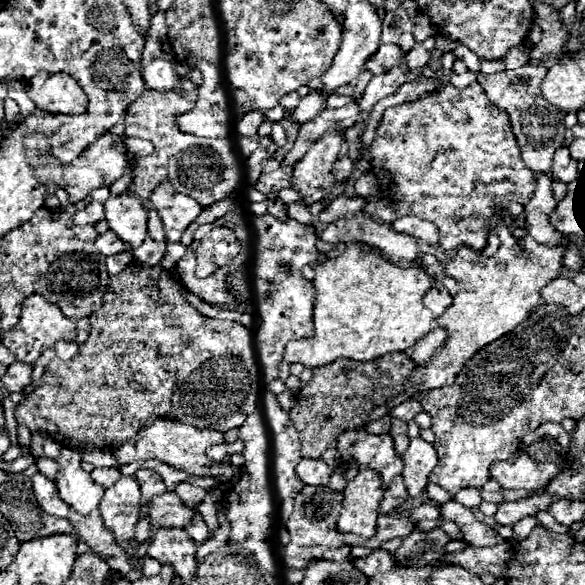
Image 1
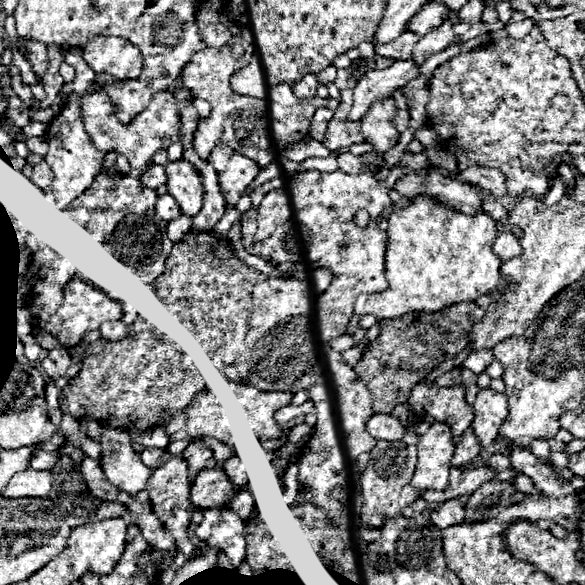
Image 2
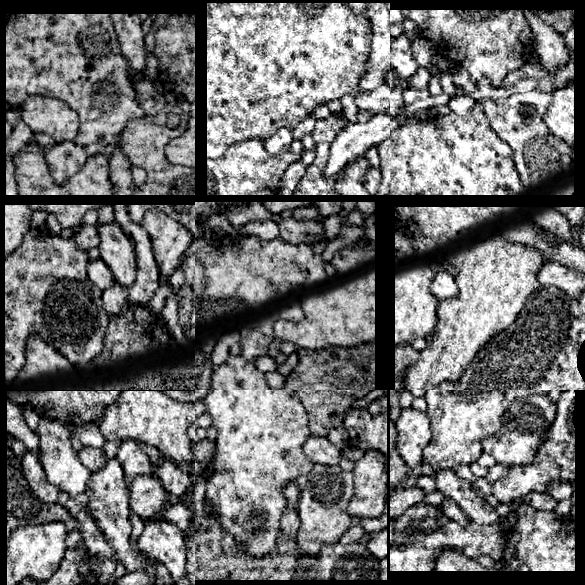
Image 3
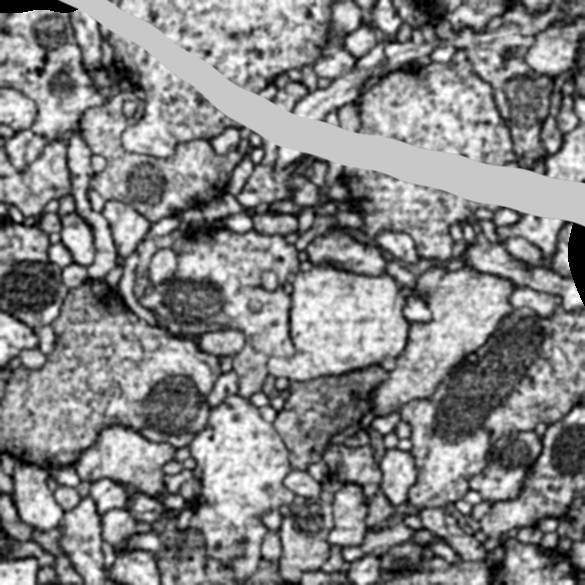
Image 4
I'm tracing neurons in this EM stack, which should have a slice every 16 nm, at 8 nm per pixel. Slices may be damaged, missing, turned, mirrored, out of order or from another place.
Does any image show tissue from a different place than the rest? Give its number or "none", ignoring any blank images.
none

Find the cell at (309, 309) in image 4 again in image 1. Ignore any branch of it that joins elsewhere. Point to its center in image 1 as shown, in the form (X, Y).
(367, 307)

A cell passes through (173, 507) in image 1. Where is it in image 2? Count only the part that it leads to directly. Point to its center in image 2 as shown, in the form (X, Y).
(210, 489)

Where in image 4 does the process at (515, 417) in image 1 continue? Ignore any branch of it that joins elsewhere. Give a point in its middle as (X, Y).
(533, 369)

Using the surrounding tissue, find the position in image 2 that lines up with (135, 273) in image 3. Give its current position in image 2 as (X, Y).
(200, 205)

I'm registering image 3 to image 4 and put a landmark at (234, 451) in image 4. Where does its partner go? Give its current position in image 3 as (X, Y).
(250, 411)

